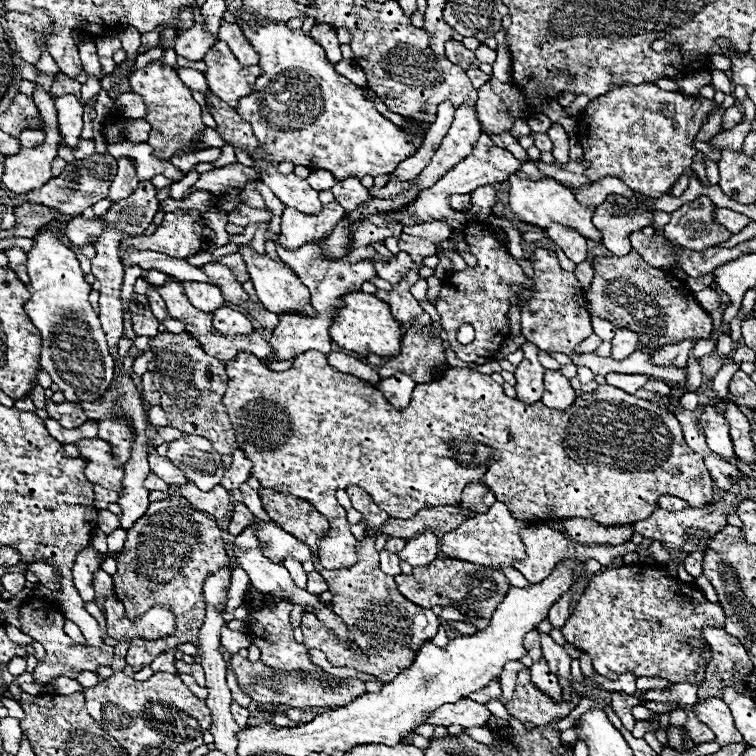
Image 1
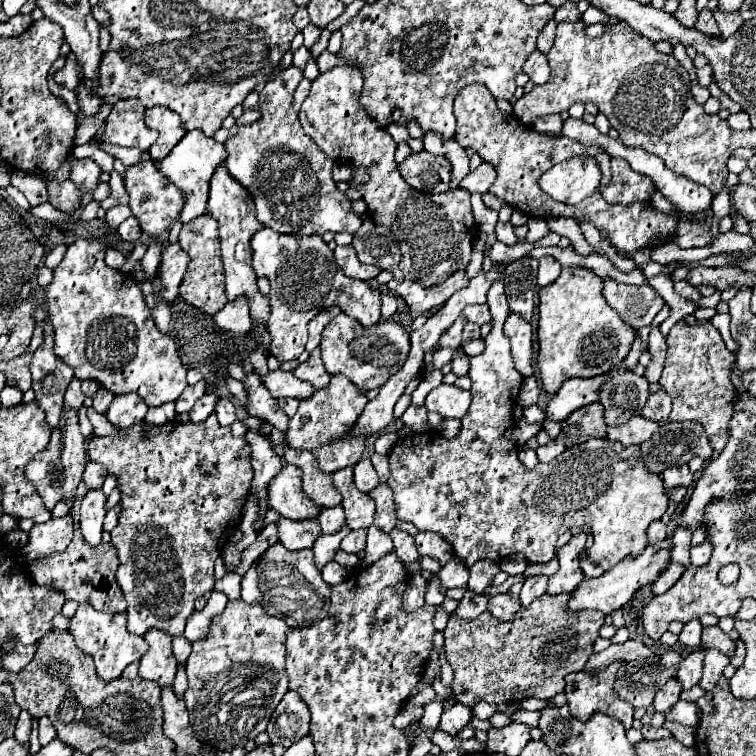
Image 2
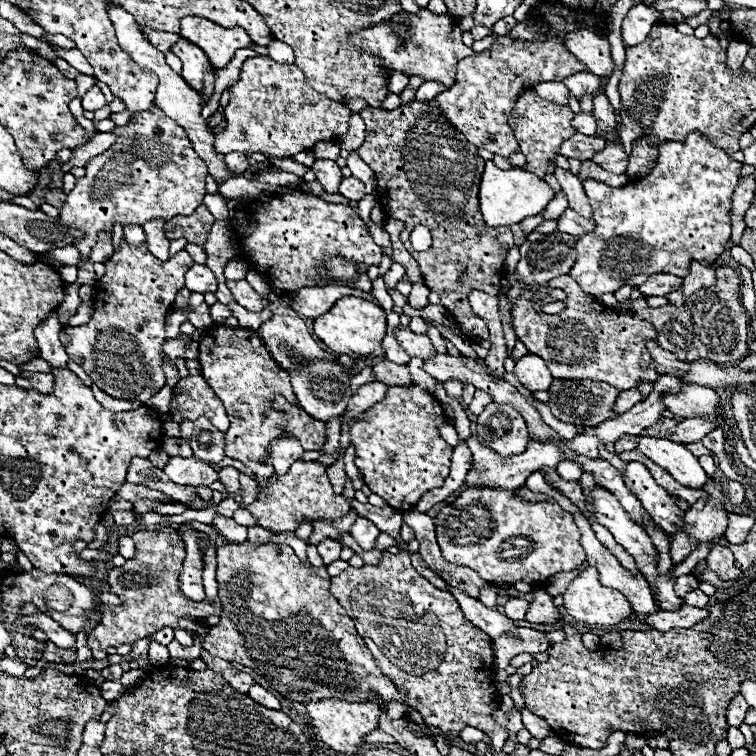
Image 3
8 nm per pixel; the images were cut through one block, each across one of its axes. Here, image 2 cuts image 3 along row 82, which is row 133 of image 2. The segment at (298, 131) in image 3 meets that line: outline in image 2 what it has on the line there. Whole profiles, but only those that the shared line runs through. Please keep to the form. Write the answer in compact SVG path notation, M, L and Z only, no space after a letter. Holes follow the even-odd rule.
M292 66L282 70L260 92L260 120L240 126L238 132L224 142L228 160L226 170L234 180L244 184L254 200L258 220L282 234L318 234L350 232L362 226L362 216L352 210L350 198L336 188L332 180L332 158L328 158L304 134L298 114L292 108L294 90L302 80L302 70ZM338 190L338 196L332 192Z

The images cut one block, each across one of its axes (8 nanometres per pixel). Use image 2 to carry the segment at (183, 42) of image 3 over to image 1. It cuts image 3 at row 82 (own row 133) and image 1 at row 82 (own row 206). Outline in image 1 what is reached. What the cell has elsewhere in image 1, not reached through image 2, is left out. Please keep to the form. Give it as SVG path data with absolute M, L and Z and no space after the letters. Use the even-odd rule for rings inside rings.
M178 68L178 76L180 76L180 80L182 80L192 92L194 92L194 90L198 90L198 92L202 92L202 94L208 92L208 84L206 84L206 78L204 78L202 72L190 70L190 68Z

